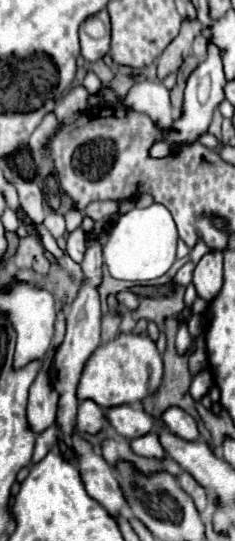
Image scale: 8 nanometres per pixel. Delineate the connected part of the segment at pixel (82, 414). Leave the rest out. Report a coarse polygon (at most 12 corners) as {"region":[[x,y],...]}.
{"region":[[94,402],[78,404],[74,432],[98,434],[106,412]]}

